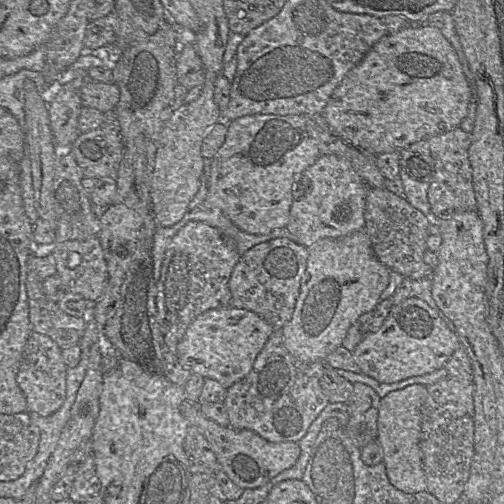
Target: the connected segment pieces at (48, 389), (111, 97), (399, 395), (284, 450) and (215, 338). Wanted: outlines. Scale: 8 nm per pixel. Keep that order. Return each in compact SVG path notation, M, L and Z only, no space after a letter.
M32 332L24 346L16 381L22 390L29 413L49 416L56 412L66 398L68 368L62 359L62 349L47 335Z
M89 80L81 87L80 98L84 107L93 107L103 113L114 112L120 99L120 90L115 83Z
M413 384L389 392L380 400L376 441L382 449L383 463L390 483L405 493L426 491L426 477L422 467L419 440L421 409L427 394L426 386Z
M185 399L179 406L180 413L187 419L189 425L197 427L209 442L214 451L220 470L241 489L255 489L265 485L282 471L292 467L301 453L298 442L269 442L252 430L236 430L221 426L206 418L198 403Z
M232 306L211 309L197 316L187 327L177 345L178 361L193 374L214 379L228 389L251 371L274 329L251 310Z

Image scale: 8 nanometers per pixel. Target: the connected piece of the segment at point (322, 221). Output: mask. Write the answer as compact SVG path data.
M320 155L292 187L292 204L285 228L296 243L306 248L322 238L340 238L362 230L367 189L366 183L345 159Z

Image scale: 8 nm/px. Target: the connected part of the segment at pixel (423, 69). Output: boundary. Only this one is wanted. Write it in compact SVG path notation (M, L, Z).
M430 25L418 28L406 27L398 32L388 33L382 37L368 51L362 61L347 73L338 87L333 91L331 98L322 112L322 116L335 134L357 147L363 148L374 155L379 155L382 153L400 152L400 150L417 141L429 139L458 127L466 117L469 104L474 96L473 85L465 77L455 50L441 31Z

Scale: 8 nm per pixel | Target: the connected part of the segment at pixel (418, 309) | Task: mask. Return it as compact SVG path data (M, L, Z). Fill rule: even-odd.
M411 297L397 305L392 305L380 328L375 332L365 333L352 353L363 374L381 383L395 383L445 367L445 364L459 345L457 334L447 326L438 312L424 300Z

